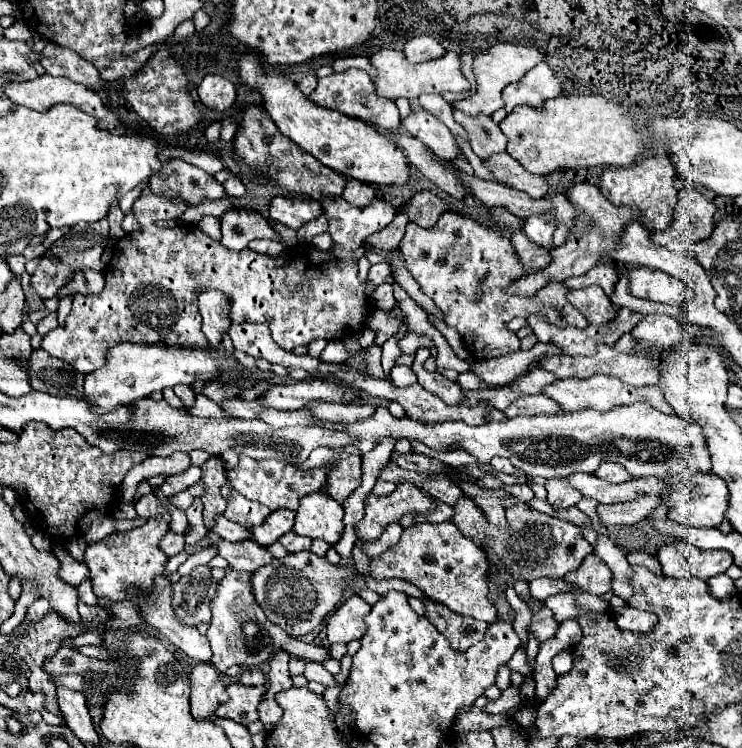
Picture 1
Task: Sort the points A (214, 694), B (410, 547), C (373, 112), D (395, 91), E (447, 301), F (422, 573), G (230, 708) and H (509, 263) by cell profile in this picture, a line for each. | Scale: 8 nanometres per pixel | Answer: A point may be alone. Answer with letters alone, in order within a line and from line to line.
A
B F
C
D
E H
G

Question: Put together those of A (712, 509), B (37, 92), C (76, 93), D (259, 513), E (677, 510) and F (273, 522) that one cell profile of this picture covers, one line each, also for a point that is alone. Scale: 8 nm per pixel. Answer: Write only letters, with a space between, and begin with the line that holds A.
A E
B C
D
F

